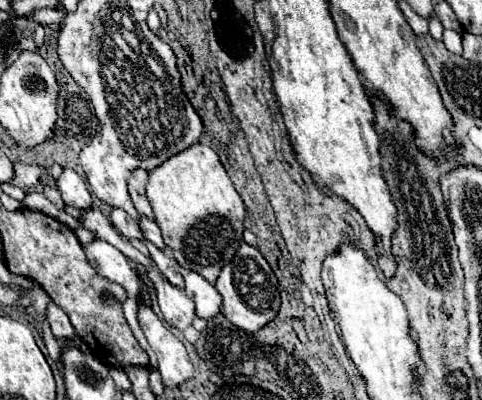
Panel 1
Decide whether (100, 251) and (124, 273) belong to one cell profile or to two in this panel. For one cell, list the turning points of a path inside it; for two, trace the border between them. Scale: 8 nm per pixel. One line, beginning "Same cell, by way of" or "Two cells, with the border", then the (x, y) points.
Same cell, by way of (111, 264)

